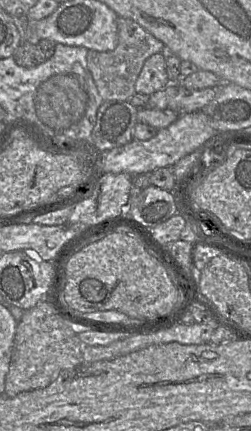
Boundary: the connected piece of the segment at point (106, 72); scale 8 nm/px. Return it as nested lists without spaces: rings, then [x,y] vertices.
[[[118,16],[117,31],[118,44],[114,50],[89,50],[86,56],[87,67],[104,101],[129,101],[136,93],[135,83],[146,59],[156,53],[167,53],[162,41],[132,19]]]

